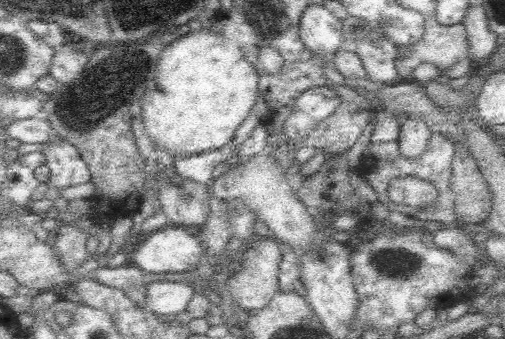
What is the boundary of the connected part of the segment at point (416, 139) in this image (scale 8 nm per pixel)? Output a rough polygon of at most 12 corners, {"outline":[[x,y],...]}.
{"outline":[[408,118],[397,139],[400,153],[422,155],[432,132],[421,119]]}

